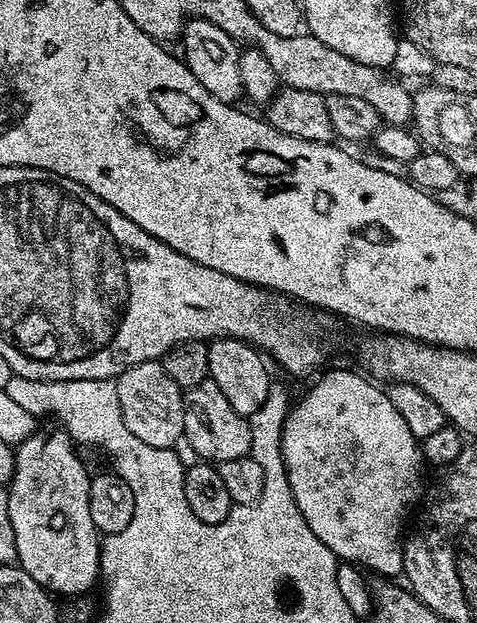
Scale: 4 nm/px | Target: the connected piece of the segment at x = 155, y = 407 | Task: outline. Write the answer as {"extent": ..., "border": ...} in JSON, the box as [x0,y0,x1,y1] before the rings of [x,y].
{"extent":[115,360,185,448],"border":[[[154,360],[135,364],[127,368],[127,372],[115,379],[119,408],[123,412],[123,424],[127,429],[143,440],[143,444],[151,444],[151,448],[173,448],[182,441],[185,429],[183,428],[183,412],[185,411],[185,396],[180,386],[167,376],[160,361]]]}

